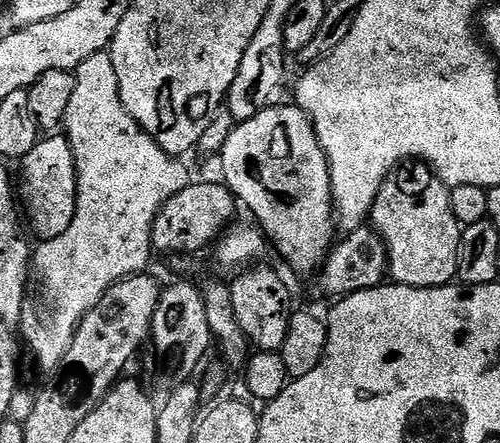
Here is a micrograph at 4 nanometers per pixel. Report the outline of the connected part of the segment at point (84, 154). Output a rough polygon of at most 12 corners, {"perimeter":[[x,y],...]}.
{"perimeter":[[113,56],[78,81],[63,134],[71,229],[36,244],[56,372],[107,289],[149,263],[191,182],[127,113]]}

